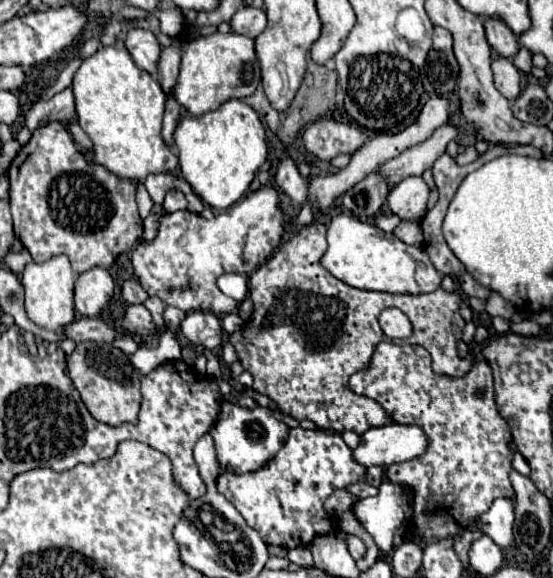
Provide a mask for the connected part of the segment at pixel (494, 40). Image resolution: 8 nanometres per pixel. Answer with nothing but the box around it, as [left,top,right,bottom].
[483,16,519,56]

